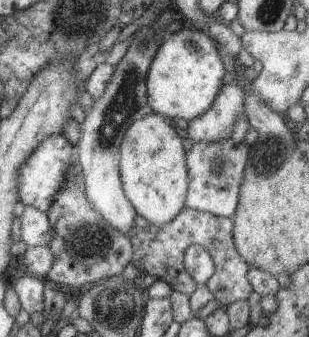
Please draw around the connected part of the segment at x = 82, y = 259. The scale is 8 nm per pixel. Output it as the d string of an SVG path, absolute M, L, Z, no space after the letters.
M76 162L67 169L67 178L64 180L63 186L56 192L46 215L53 227L53 238L48 245L53 253L53 264L46 275L48 280L60 283L60 285L71 285L84 289L104 278L120 278L126 265L131 262L133 245L128 235L114 229L93 208L92 202L87 198L85 192L81 168Z

